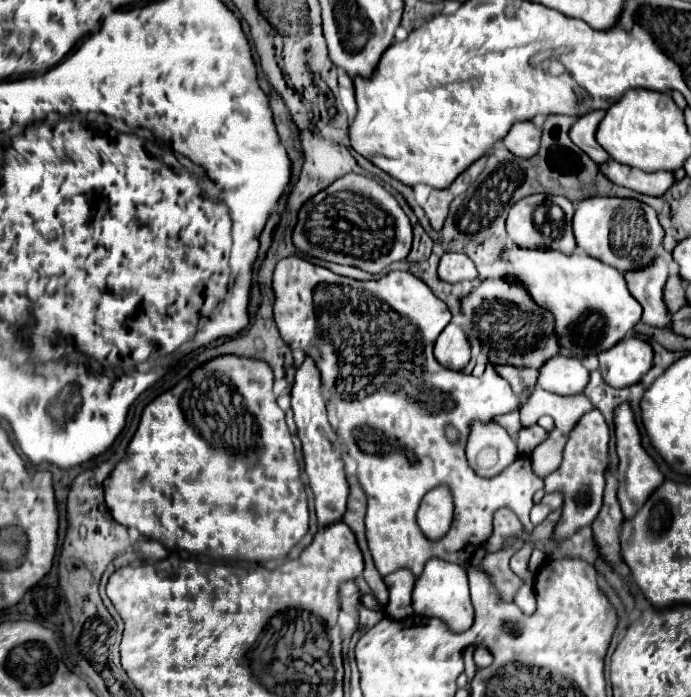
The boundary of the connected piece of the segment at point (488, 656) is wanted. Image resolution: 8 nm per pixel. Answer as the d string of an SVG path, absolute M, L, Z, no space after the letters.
M477 646L475 648L475 664L477 664L477 668L487 668L491 662L493 662L493 654L487 648Z

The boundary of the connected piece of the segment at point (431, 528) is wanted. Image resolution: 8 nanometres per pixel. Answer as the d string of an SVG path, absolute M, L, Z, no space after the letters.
M439 486L425 494L421 500L417 522L425 538L429 540L441 540L445 532L449 530L449 524L453 520L453 496L449 496L449 488Z

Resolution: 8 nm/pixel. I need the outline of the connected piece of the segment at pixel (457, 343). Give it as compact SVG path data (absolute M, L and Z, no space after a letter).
M449 324L435 342L435 358L451 370L463 370L469 362L469 340L457 324Z

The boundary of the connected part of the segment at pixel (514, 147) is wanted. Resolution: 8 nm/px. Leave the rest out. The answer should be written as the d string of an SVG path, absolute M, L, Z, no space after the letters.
M533 122L513 124L509 134L503 138L505 148L521 158L531 158L537 154L541 142L541 128L533 126Z

